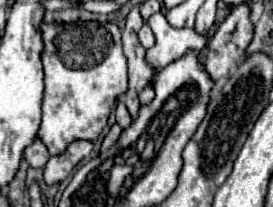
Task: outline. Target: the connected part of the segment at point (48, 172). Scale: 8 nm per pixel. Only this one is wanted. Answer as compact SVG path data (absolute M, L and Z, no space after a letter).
M77 140L73 144L67 146L67 150L63 154L57 154L57 156L51 156L47 166L45 166L45 184L53 186L53 184L59 184L61 180L69 178L75 170L75 166L89 156L93 144L87 142L87 140Z

